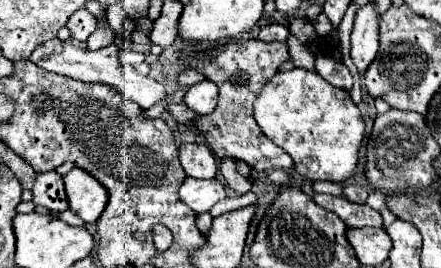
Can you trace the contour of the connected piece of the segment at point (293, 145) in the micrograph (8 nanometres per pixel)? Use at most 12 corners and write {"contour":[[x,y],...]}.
{"contour":[[278,72],[254,118],[308,180],[354,176],[362,114],[318,72]]}

